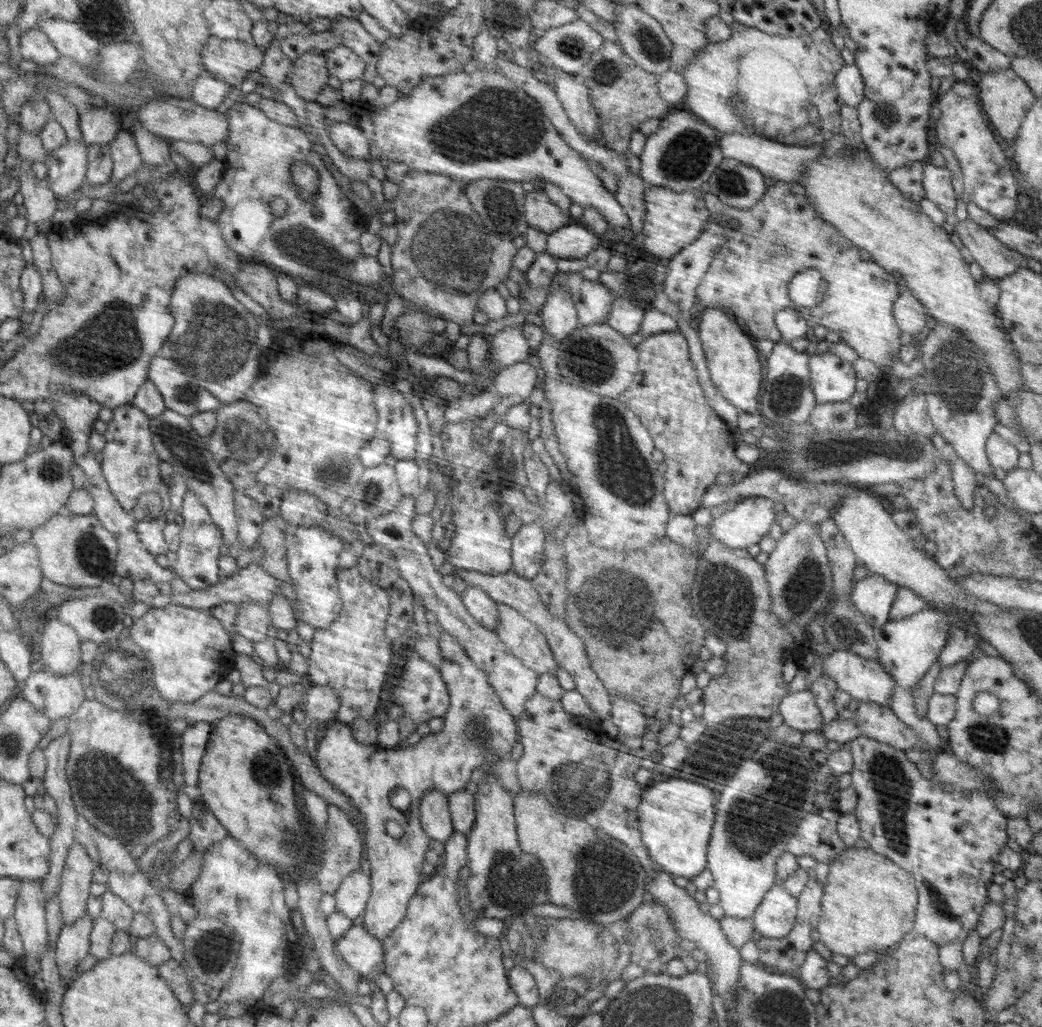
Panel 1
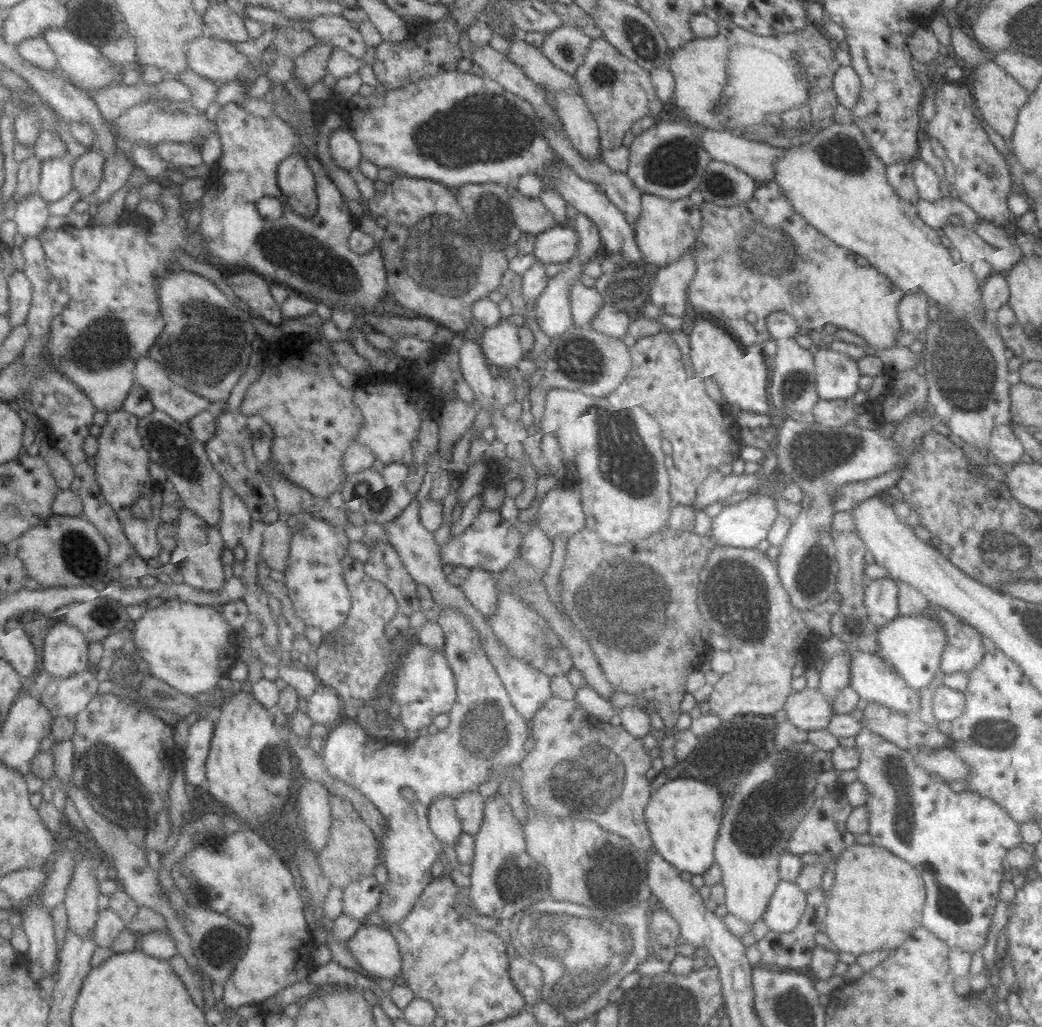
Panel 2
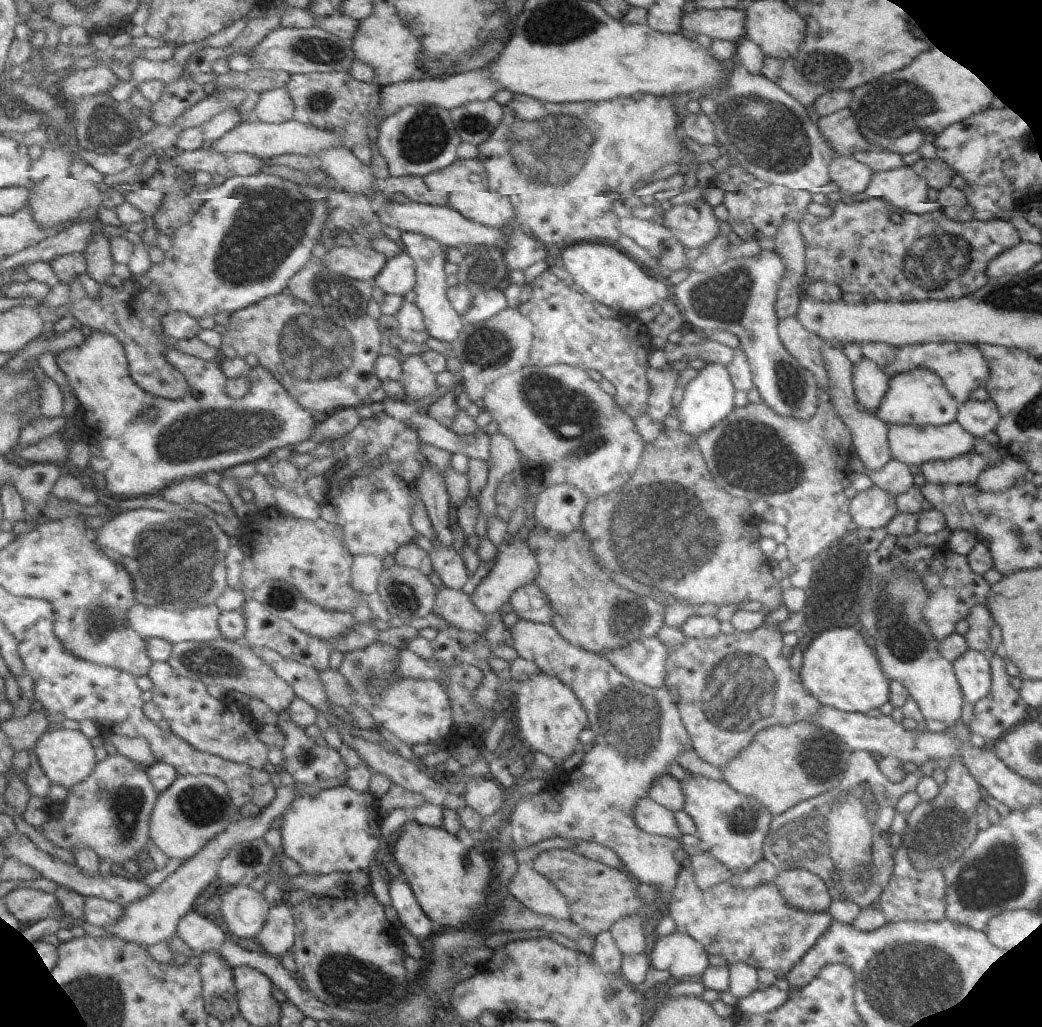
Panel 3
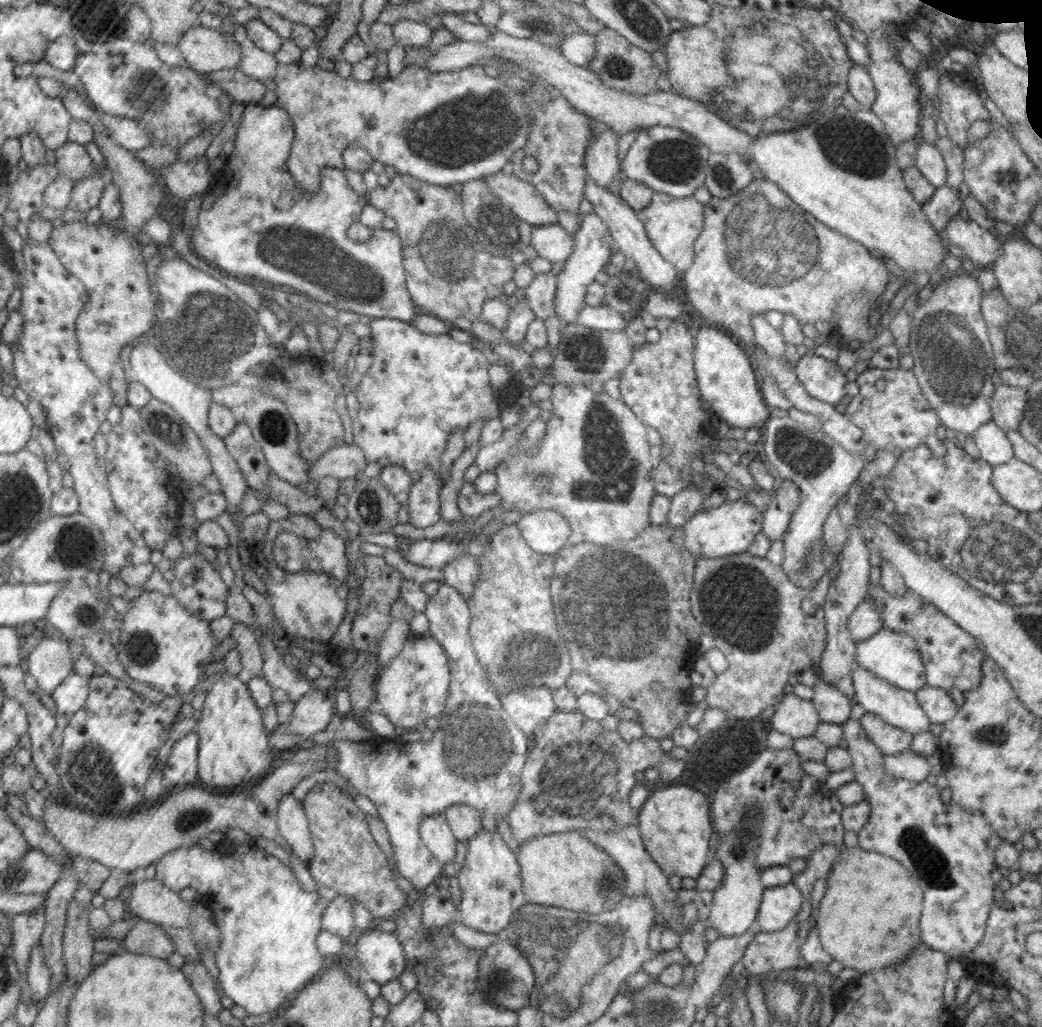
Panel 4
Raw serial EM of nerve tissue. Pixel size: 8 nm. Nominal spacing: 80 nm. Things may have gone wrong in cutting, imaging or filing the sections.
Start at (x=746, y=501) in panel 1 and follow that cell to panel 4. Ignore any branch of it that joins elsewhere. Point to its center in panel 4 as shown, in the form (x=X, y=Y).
(x=730, y=530)

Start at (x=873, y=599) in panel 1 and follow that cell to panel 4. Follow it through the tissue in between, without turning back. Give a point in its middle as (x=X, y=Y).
(x=866, y=621)

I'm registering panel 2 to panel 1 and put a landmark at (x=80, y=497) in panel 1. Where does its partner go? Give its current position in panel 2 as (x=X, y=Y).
(x=72, y=500)

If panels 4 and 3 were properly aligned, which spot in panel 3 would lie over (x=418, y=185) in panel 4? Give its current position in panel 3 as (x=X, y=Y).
(x=251, y=313)

